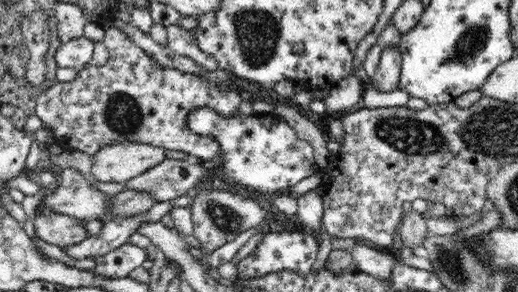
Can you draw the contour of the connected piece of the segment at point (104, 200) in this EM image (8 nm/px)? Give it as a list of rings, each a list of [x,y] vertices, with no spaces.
[[[65,168],[61,172],[62,181],[37,206],[35,216],[39,207],[45,207],[48,211],[70,215],[81,221],[89,217],[105,219],[110,207],[109,195],[93,186],[92,178],[79,173],[79,168]]]

